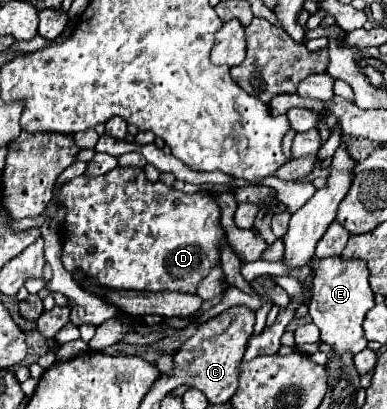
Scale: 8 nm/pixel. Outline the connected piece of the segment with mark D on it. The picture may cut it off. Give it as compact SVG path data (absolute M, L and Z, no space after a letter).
M114 168L108 174L98 176L98 178L78 176L78 178L70 180L68 184L62 186L58 200L68 208L66 222L64 222L66 242L64 242L64 248L62 248L62 264L68 272L82 270L88 276L88 282L92 282L92 284L100 284L100 286L114 288L114 290L146 290L146 292L166 292L166 290L170 290L170 292L182 292L182 294L196 294L196 288L198 288L200 280L206 278L208 272L220 264L220 244L226 238L226 230L220 224L220 206L218 206L218 196L216 194L208 194L208 192L184 194L180 190L168 188L162 182L156 182L156 184L148 182L142 168Z

